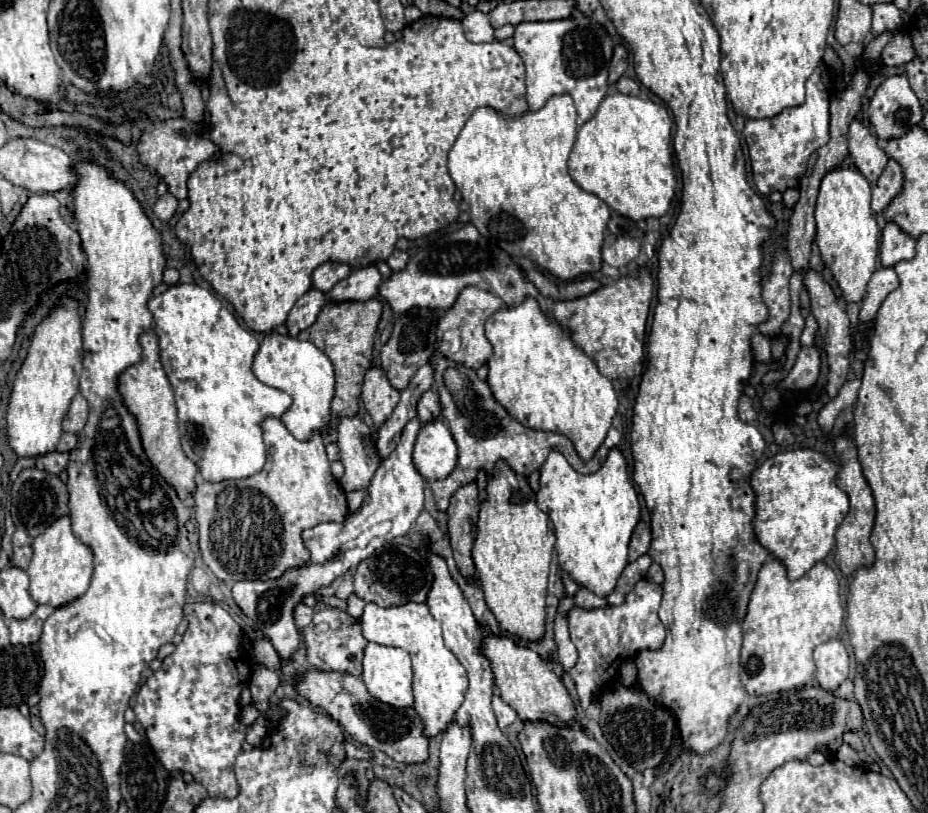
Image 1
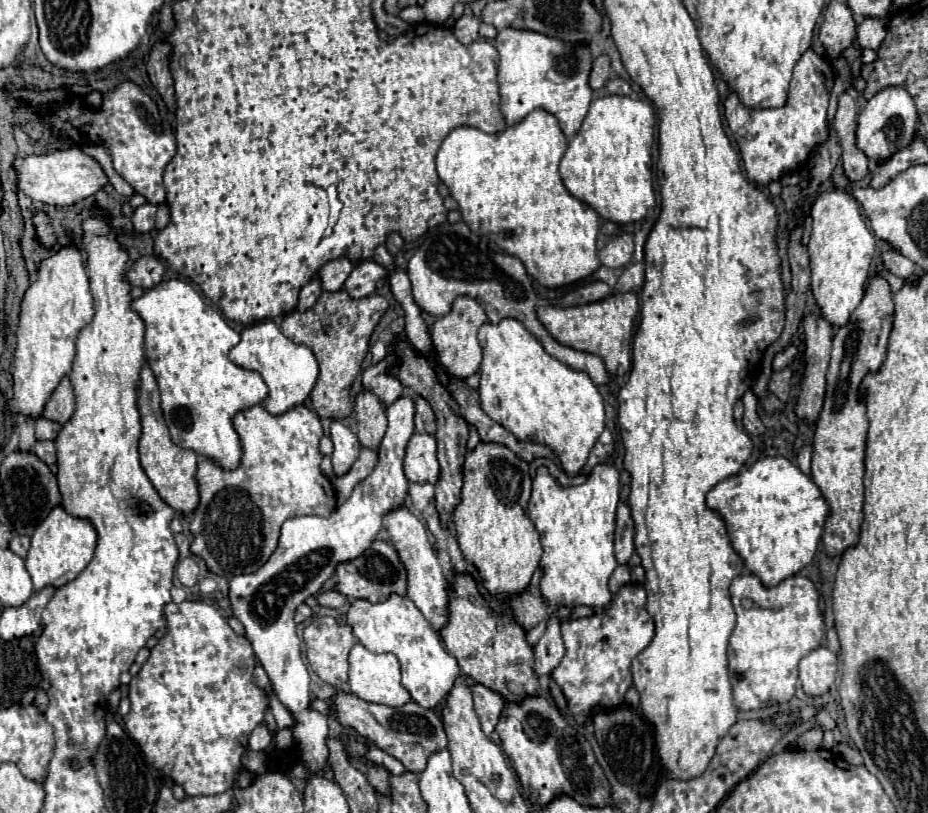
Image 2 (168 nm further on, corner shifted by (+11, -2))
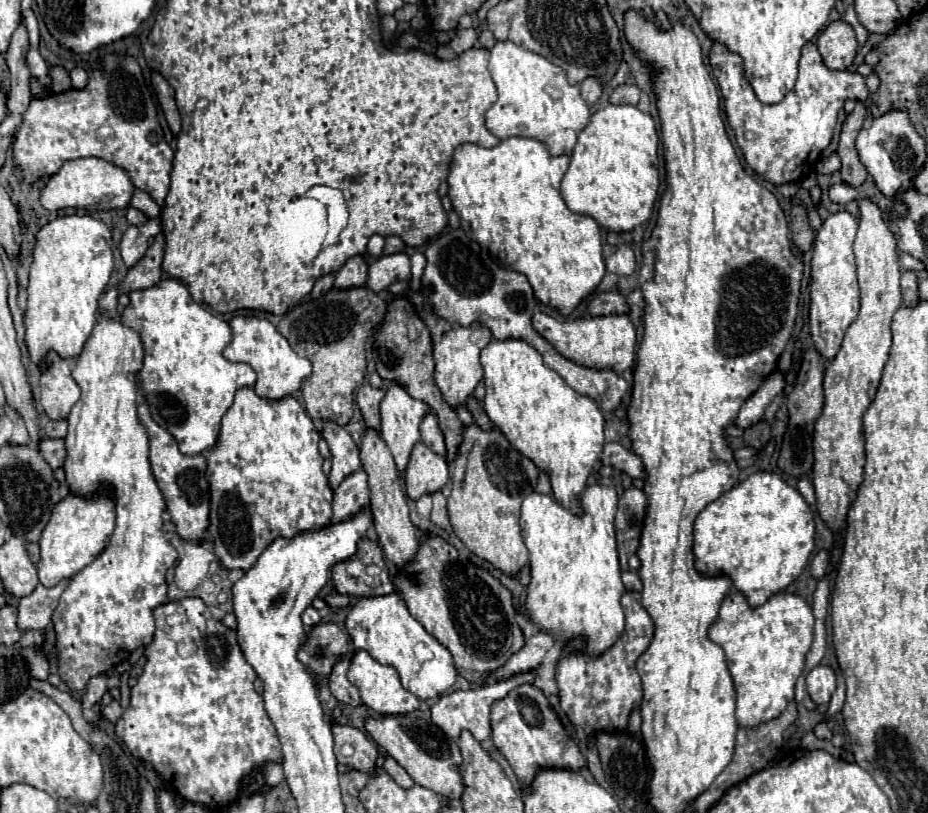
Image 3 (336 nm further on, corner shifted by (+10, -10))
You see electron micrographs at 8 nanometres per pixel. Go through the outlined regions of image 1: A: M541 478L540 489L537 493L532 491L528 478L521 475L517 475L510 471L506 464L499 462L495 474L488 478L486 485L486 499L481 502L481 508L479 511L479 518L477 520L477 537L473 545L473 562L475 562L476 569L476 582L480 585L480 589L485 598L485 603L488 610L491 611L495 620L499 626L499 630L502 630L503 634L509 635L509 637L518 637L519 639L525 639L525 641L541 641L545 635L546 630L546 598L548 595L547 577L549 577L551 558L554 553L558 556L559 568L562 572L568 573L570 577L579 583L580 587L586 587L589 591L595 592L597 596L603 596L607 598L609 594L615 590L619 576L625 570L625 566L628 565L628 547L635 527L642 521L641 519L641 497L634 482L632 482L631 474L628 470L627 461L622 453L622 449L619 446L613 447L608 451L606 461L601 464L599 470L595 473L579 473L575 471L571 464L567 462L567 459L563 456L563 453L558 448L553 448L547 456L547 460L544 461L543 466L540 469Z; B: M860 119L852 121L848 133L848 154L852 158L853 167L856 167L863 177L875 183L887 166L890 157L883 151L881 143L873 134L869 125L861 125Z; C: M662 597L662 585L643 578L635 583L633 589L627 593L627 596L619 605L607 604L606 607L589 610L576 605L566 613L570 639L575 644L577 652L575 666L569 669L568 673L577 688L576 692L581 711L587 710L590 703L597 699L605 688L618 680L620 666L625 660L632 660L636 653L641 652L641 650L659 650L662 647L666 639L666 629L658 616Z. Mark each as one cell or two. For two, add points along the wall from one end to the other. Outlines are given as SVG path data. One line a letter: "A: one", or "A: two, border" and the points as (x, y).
A: two, border (536, 493), (536, 504), (552, 523), (555, 538), (553, 550), (555, 552)
B: one
C: one

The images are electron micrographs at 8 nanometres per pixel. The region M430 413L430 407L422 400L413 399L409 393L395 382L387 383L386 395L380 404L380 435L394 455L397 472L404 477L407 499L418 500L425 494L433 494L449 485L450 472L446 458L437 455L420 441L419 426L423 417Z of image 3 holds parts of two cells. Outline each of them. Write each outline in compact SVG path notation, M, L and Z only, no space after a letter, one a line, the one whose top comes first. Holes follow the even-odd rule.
M395 382L387 383L386 395L380 404L380 435L389 447L390 453L394 455L394 463L396 463L397 472L400 475L405 474L413 446L420 440L419 426L427 413L430 413L427 403L410 397L401 385L397 385Z
M422 441L413 446L405 468L404 489L407 499L418 500L425 494L433 494L449 485L450 472L446 458L437 455Z

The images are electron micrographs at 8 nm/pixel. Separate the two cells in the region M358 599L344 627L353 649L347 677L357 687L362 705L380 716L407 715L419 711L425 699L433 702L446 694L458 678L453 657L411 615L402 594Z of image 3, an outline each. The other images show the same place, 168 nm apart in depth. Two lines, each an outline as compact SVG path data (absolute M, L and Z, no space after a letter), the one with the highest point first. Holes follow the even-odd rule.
M396 592L389 595L382 595L382 597L358 599L357 603L349 608L344 625L348 637L350 637L351 649L353 651L367 651L381 665L395 667L399 673L401 685L406 691L416 695L421 704L425 704L425 699L431 699L429 702L433 702L438 700L439 697L442 697L443 694L446 694L458 678L453 657L449 653L449 650L443 647L433 635L427 633L423 625L411 615L402 594Z
M353 651L347 677L349 682L357 687L362 705L373 709L375 714L380 714L380 716L407 715L419 711L420 708L417 707L422 707L416 695L406 691L401 685L399 673L395 667L391 667L391 665L381 665L381 663L373 659L367 651Z

